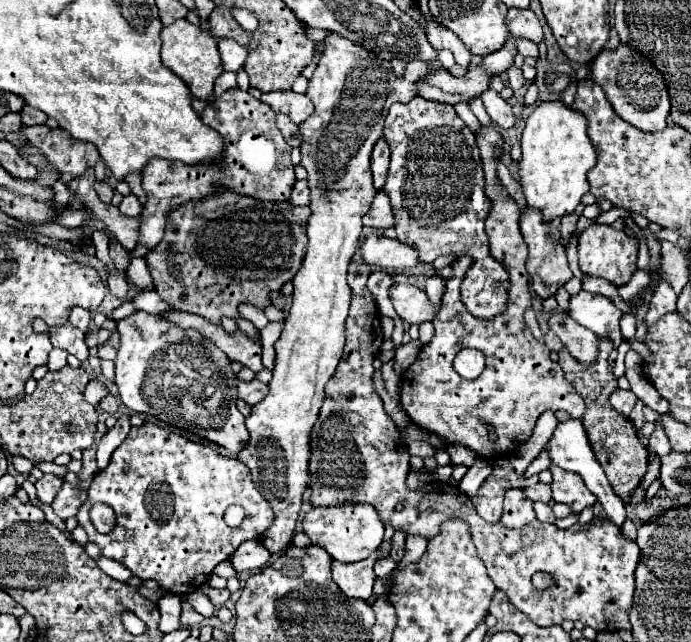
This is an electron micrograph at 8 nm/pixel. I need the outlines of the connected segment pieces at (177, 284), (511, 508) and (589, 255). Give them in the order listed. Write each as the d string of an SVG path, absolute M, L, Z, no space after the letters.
M232 190L218 194L218 198L214 194L196 202L186 202L168 212L166 234L162 242L144 256L154 282L154 290L170 308L198 314L212 324L220 324L224 316L238 320L240 304L252 304L264 310L272 304L270 292L280 290L282 284L292 280L300 270L308 246L308 216L308 206L294 206L292 202L264 202L252 196L236 194Z
M510 488L504 498L504 514L500 522L506 528L522 528L536 520L536 512L532 508L532 502L524 496L520 488Z
M592 224L578 236L578 256L580 256L580 270L588 276L598 276L614 286L626 284L636 268L638 260L638 240L634 236L628 236L626 232L618 232L608 224Z

